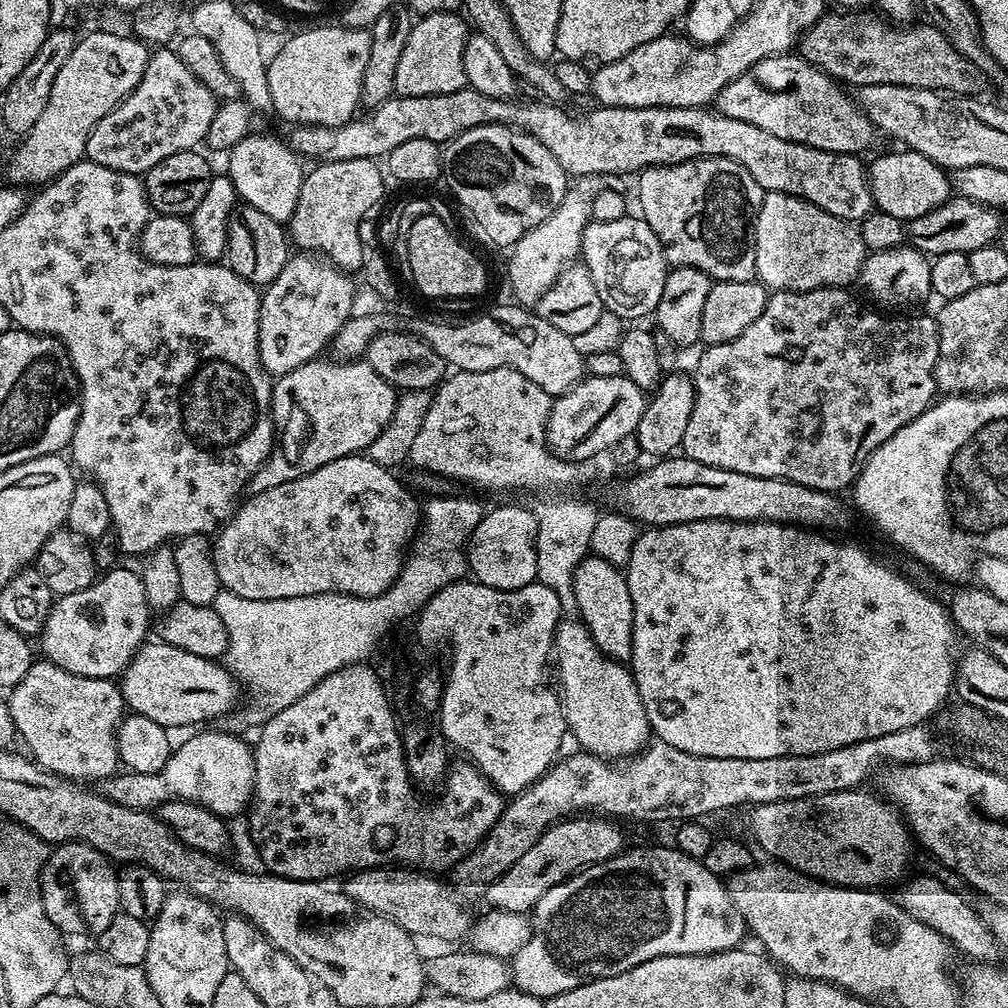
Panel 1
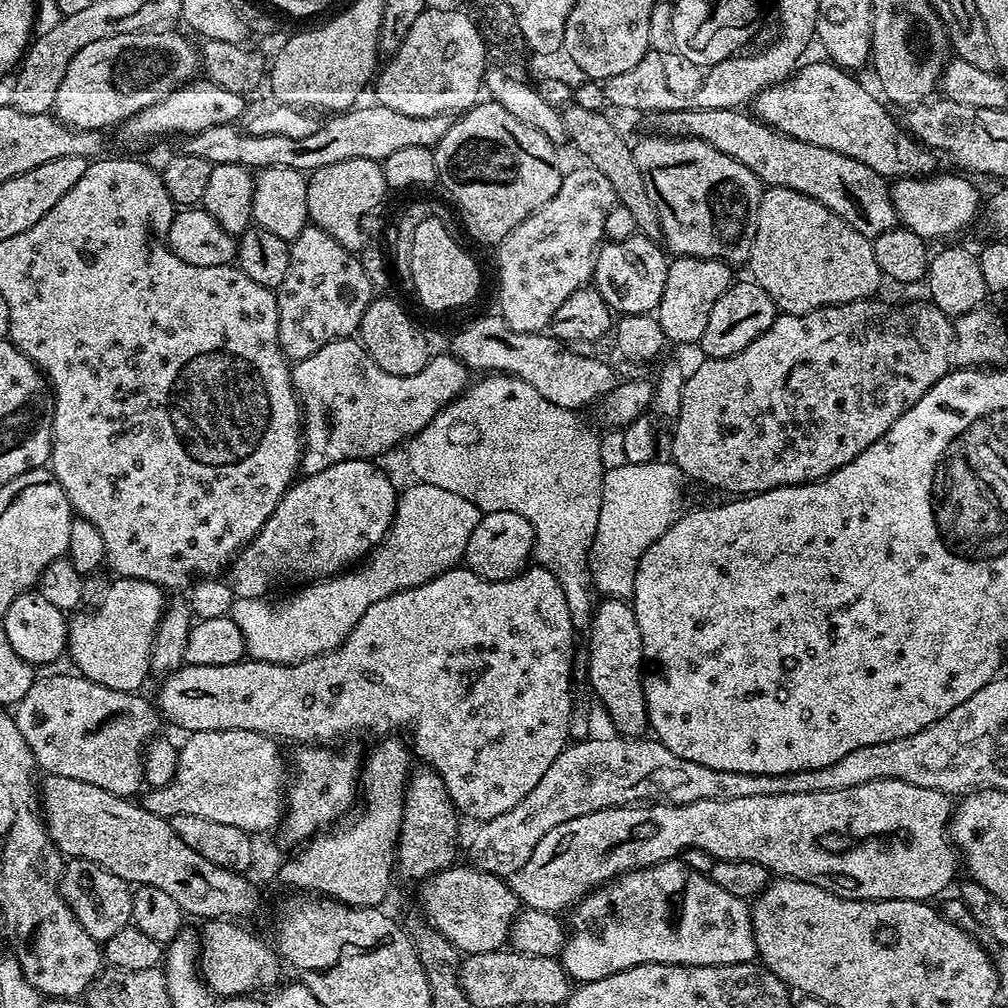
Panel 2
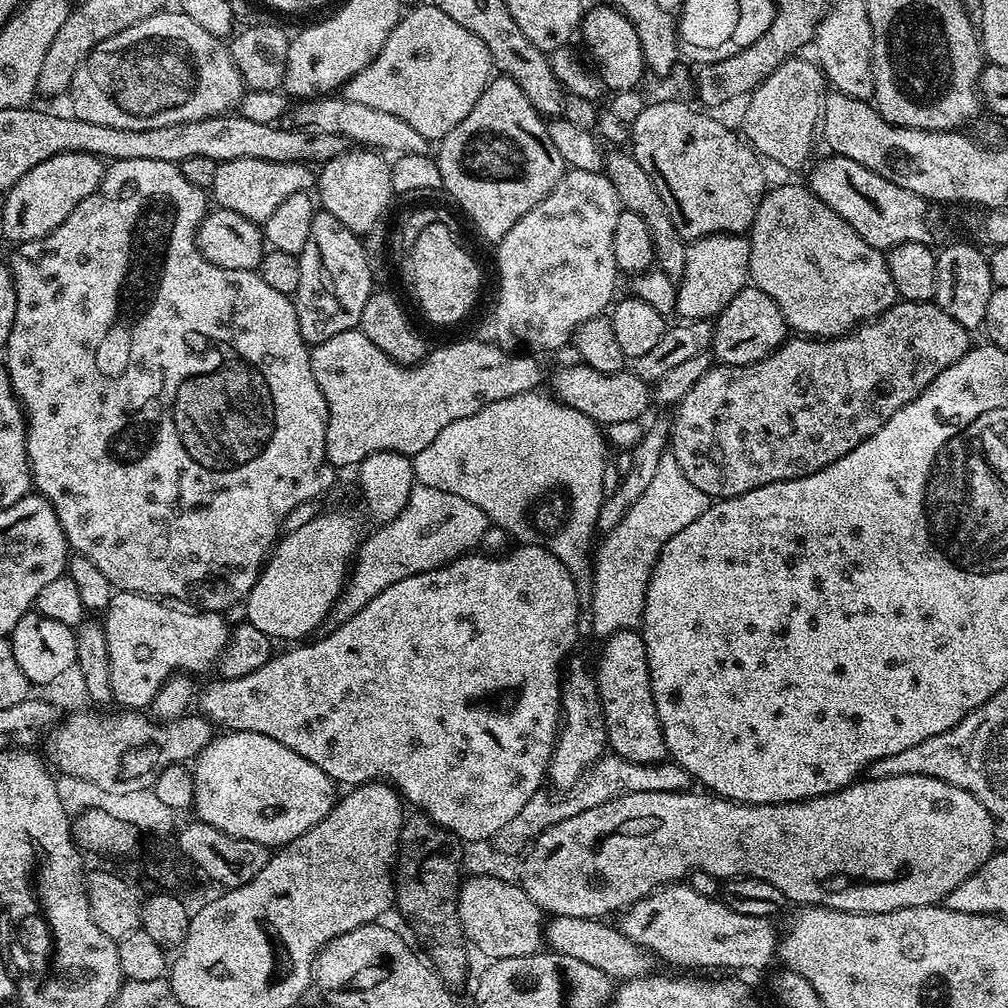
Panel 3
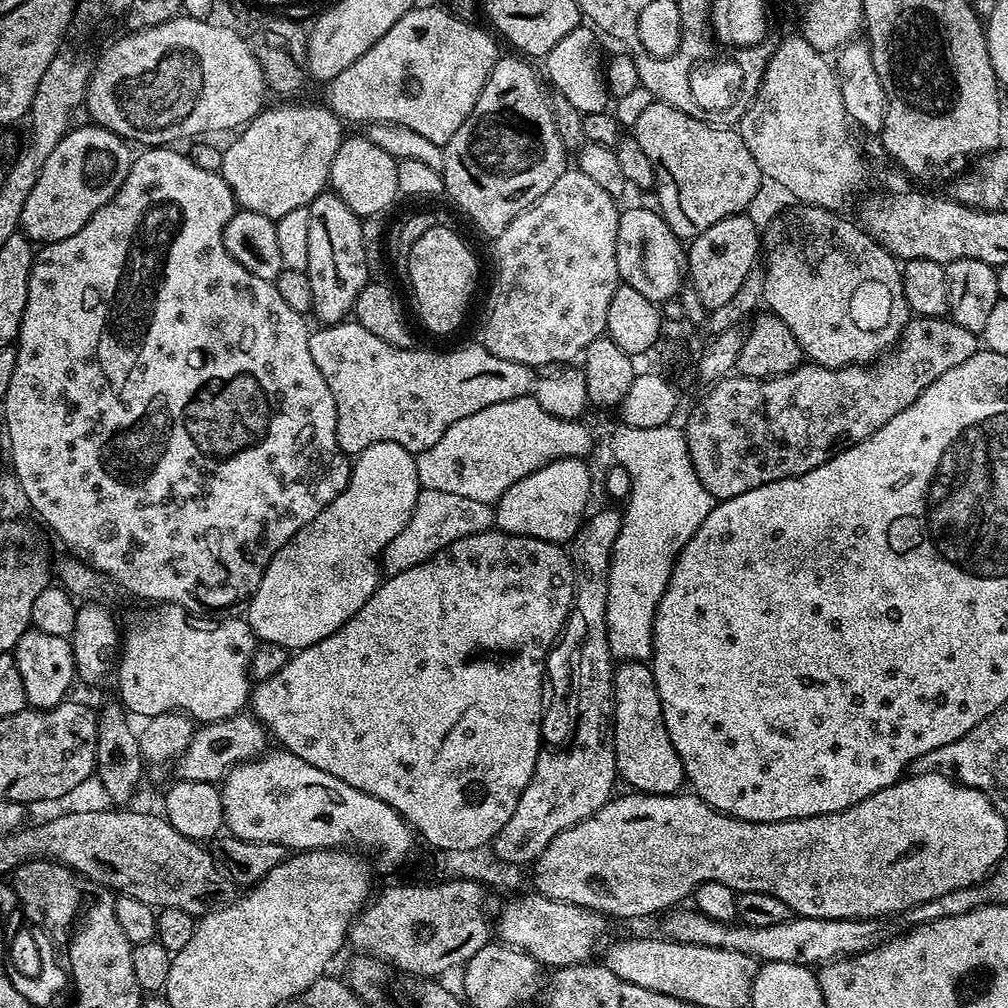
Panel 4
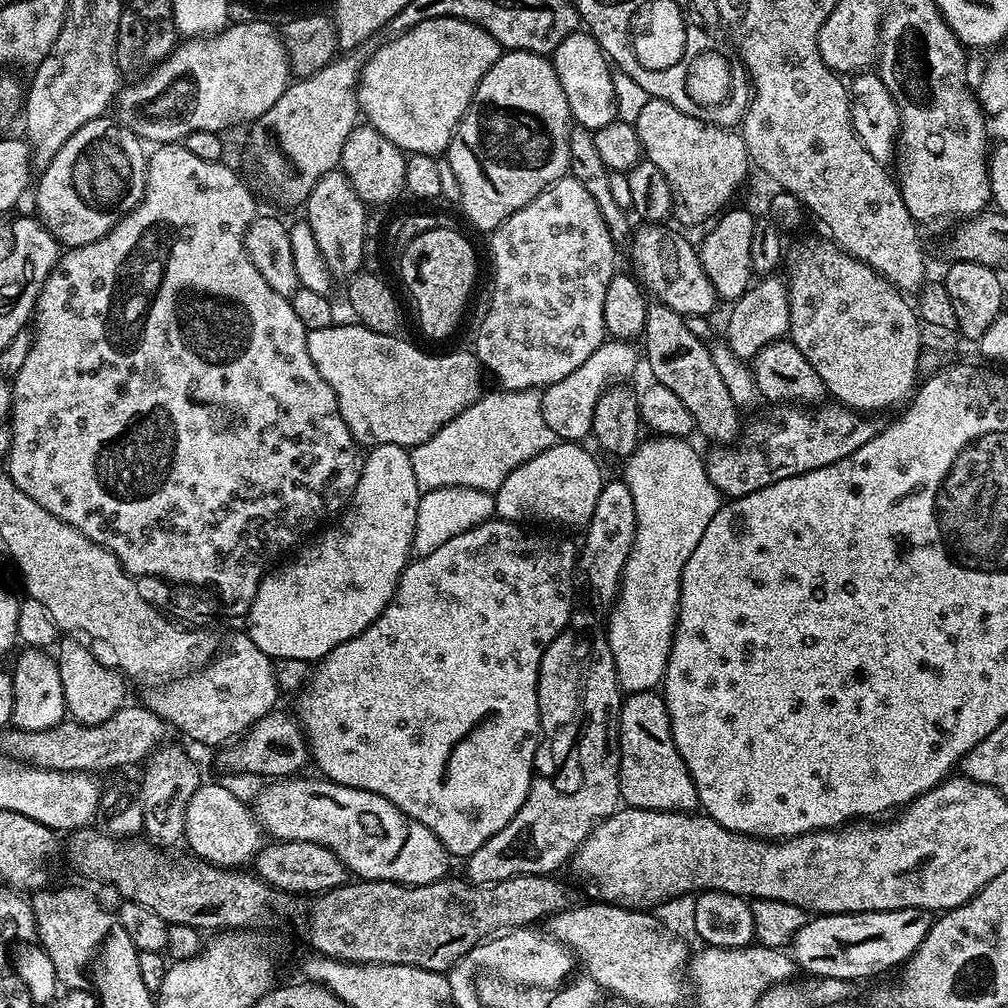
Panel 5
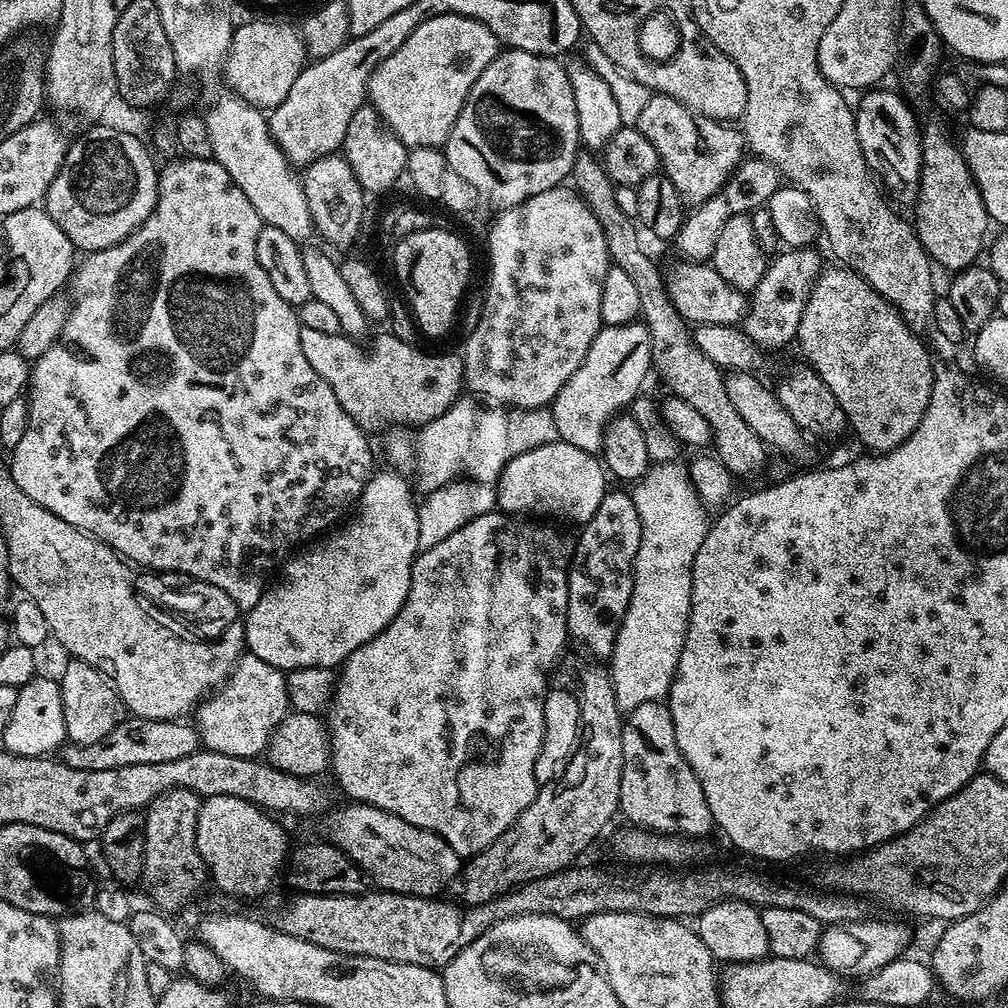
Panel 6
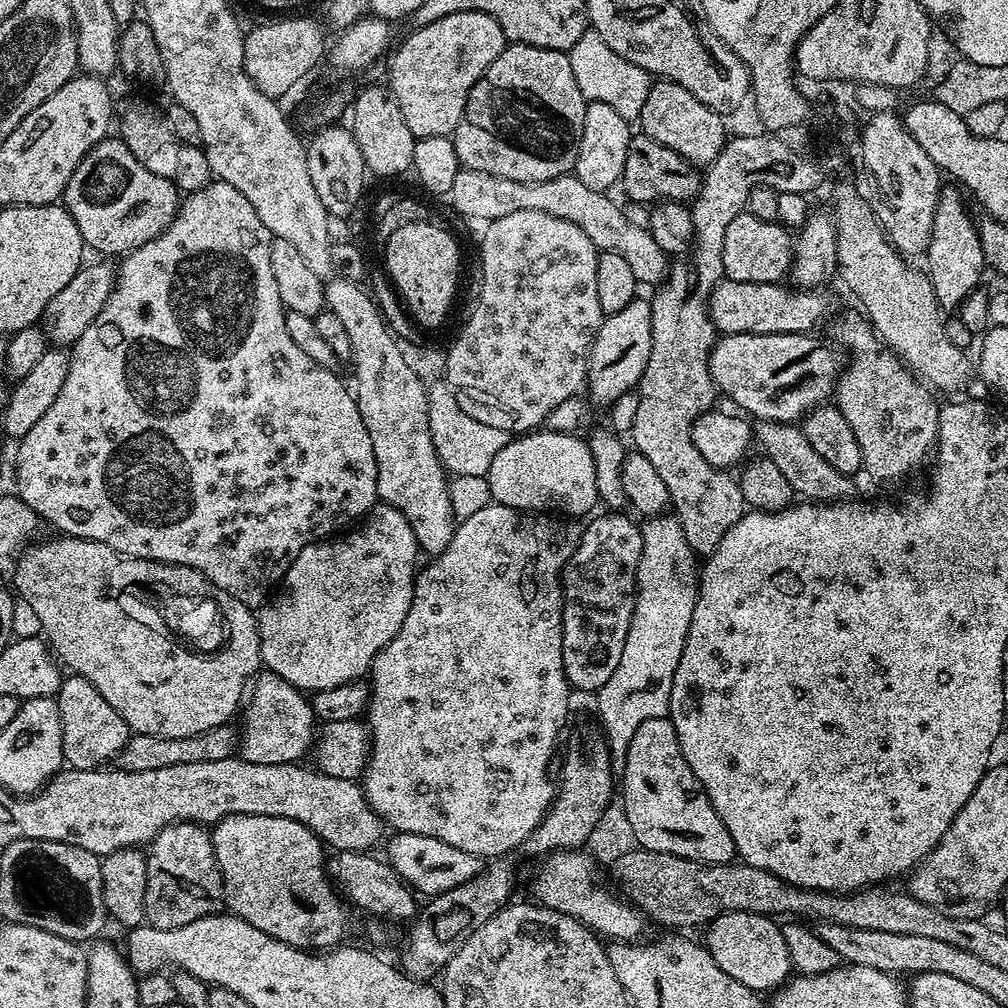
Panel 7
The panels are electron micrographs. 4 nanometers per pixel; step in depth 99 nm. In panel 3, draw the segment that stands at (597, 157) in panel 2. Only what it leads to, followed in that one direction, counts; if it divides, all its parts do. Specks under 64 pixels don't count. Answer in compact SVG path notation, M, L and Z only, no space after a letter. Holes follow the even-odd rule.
M612 150L604 157L603 171L608 181L618 190L621 209L625 212L638 214L642 222L646 222L646 228L650 230L650 238L654 246L654 264L657 269L664 272L667 278L679 282L682 278L682 270L686 270L686 250L688 244L682 234L678 234L678 226L674 226L674 218L670 218L670 210L666 210L666 202L662 202L662 194L658 194L658 186L638 166L638 162L632 157L631 151Z

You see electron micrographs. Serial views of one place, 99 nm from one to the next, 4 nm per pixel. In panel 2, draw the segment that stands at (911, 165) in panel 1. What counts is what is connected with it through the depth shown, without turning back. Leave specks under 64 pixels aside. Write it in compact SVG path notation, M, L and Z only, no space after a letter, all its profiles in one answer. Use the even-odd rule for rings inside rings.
M942 172L927 176L902 176L890 188L897 221L925 242L962 231L975 216L977 219L982 208L982 196L980 200L979 190L968 181L971 179L967 175Z

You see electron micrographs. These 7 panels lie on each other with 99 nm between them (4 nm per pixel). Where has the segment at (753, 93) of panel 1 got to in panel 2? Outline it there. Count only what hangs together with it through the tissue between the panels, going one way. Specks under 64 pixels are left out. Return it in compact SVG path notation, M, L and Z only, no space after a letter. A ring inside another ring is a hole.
M820 58L817 64L807 64L797 67L787 80L781 81L780 84L771 84L757 93L750 104L756 119L764 124L771 124L775 131L782 132L785 136L793 136L795 140L801 140L804 144L822 146L822 150L834 150L838 154L846 154L862 162L862 166L870 166L870 170L885 178L927 176L937 171L937 153L931 148L924 147L919 140L914 139L901 127L897 117L895 120L887 112L889 109L885 101L875 91L872 93L866 85L859 84L852 77L855 75L851 71L840 68L824 58Z

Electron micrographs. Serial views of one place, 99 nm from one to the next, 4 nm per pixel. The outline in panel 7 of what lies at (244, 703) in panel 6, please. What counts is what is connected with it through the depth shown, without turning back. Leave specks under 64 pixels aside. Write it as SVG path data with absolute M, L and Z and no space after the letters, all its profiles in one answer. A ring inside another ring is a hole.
M267 670L255 677L254 687L242 708L243 716L244 732L242 728L238 756L255 764L294 764L303 761L307 752L309 755L318 732L318 721L305 693Z

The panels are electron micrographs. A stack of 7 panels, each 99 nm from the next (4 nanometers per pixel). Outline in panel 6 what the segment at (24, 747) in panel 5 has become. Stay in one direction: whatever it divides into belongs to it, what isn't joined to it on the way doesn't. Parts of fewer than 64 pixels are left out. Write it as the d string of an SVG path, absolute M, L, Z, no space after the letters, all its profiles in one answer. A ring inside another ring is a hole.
M125 719L113 732L106 734L102 742L93 744L76 744L68 742L63 745L63 763L78 770L118 770L126 766L146 766L174 762L190 754L201 751L202 737L195 723L178 720L141 720Z

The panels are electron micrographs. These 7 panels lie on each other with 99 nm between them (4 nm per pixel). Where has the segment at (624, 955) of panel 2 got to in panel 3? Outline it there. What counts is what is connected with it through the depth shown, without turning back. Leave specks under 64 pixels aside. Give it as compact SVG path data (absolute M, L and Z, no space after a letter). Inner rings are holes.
M673 882L665 884L662 888L655 888L649 896L642 898L638 902L634 902L629 908L625 908L619 920L618 927L620 931L626 934L626 938L638 942L638 946L642 946L647 952L655 954L659 959L661 956L662 959L669 960L672 964L686 964L696 968L764 968L771 960L774 960L778 952L778 928L772 925L773 921L769 917L738 914L738 910L730 910L730 906L726 906L724 901L716 896L698 894L698 890L692 889L688 882Z

